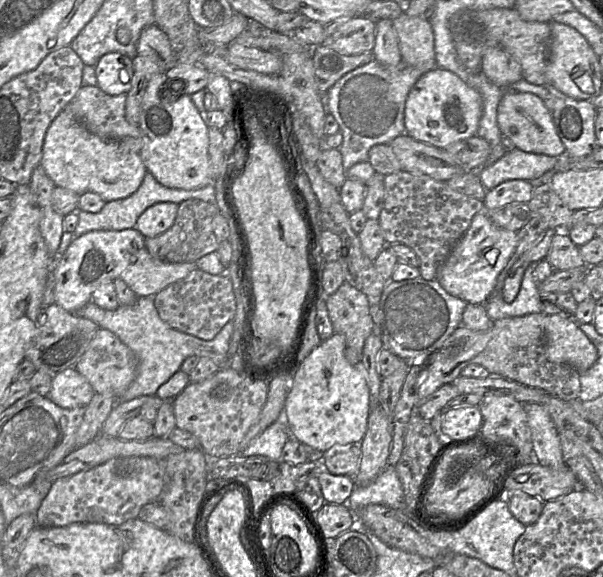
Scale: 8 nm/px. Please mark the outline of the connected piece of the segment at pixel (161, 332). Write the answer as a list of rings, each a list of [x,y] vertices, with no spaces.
[[[154,296],[138,297],[133,305],[120,305],[115,310],[102,309],[90,301],[75,313],[113,332],[132,350],[136,357],[135,378],[118,402],[129,401],[140,396],[155,395],[159,387],[180,370],[183,361],[189,356],[208,357],[220,368],[228,365],[228,349],[234,318],[224,325],[215,338],[202,340],[174,329],[164,322],[155,307]]]

